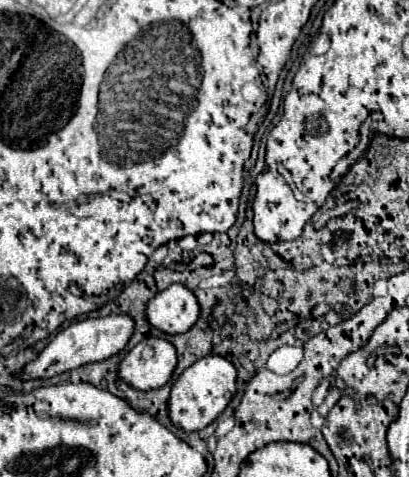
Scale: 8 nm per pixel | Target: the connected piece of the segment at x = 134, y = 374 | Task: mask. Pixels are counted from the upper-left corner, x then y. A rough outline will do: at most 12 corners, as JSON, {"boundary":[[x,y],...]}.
{"boundary":[[149,338],[127,352],[117,374],[137,390],[171,378],[173,344]]}

